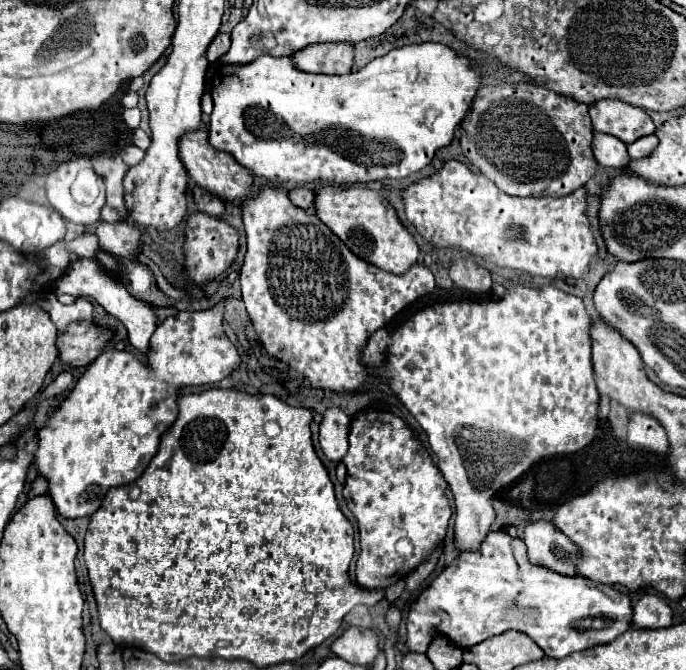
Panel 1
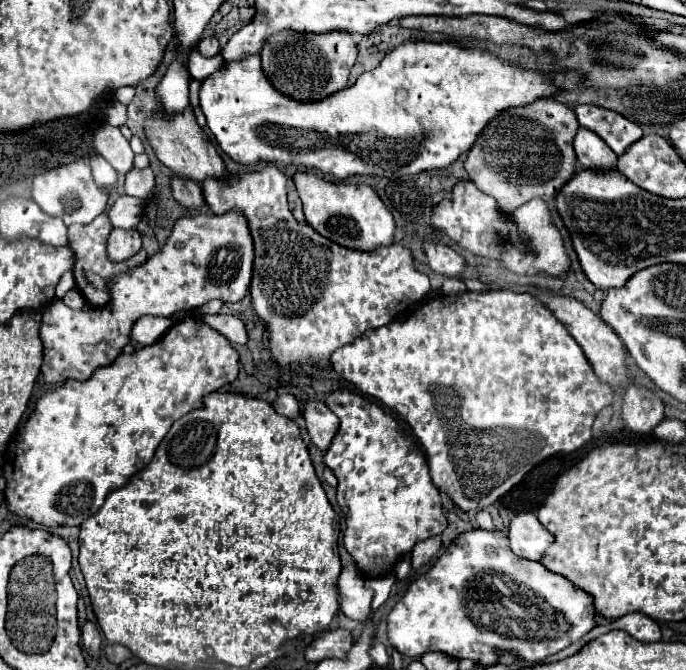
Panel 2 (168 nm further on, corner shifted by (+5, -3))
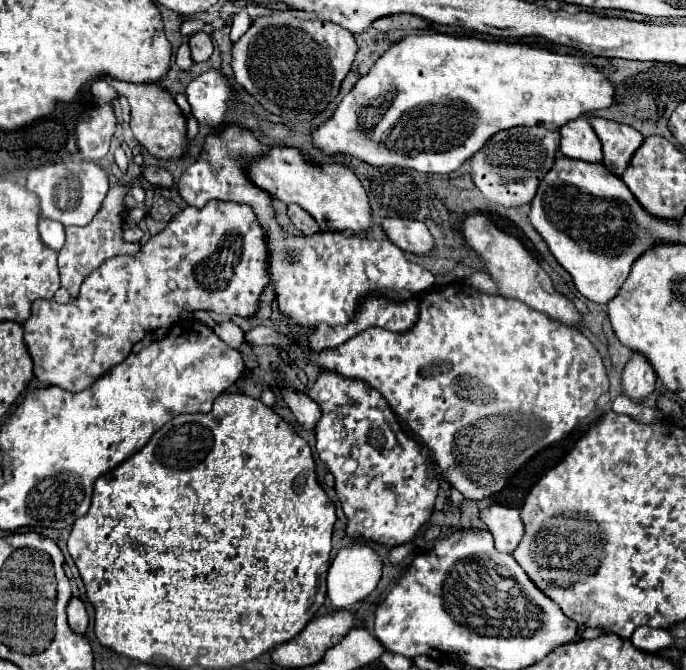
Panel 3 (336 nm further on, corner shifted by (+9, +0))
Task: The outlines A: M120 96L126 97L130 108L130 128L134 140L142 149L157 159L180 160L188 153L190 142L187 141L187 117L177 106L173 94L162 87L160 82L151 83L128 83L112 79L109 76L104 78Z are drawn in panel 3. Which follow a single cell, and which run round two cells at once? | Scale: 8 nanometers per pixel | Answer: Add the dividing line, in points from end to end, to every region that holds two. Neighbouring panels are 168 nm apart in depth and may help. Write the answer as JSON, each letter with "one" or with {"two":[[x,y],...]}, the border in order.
{"A":"one"}

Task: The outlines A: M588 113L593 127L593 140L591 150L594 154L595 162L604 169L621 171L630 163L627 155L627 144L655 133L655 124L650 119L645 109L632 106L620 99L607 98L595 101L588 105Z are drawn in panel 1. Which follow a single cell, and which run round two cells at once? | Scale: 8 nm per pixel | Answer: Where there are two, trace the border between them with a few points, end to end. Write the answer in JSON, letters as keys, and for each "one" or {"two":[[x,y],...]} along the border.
{"A":{"two":[[593,132],[605,132],[627,143]]}}

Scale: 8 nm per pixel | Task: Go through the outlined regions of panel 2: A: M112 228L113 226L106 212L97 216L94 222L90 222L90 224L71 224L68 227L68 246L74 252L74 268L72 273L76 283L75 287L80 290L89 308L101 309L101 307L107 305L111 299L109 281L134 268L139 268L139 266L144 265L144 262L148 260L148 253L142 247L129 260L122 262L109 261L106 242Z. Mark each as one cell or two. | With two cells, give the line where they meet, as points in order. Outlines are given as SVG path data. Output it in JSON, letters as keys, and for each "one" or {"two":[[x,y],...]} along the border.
{"A":"one"}

